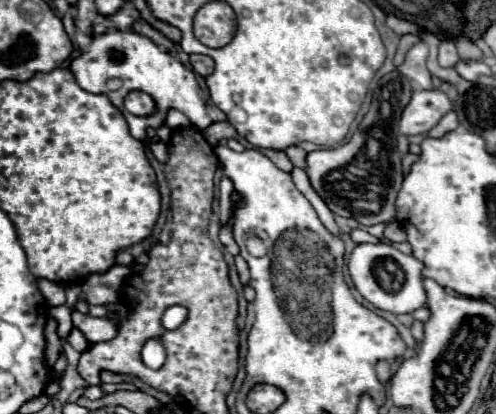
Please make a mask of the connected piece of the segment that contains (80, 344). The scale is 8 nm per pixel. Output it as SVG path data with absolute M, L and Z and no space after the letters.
M74 327L74 329L70 331L70 335L66 337L66 341L68 341L78 353L82 353L82 351L88 349L88 341L86 341L86 337L82 335L82 331L80 331L78 327Z

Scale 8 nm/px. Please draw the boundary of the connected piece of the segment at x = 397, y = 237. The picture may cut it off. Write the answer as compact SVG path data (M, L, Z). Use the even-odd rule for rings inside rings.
M392 222L388 224L385 228L385 237L394 243L400 243L406 241L406 233L399 222Z

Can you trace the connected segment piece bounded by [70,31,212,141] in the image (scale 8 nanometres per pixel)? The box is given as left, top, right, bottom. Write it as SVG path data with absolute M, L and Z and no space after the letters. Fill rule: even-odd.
M108 31L102 35L94 35L88 51L80 53L76 59L70 63L70 71L74 73L78 85L90 93L104 93L110 97L110 101L122 111L130 125L130 133L144 141L146 139L146 129L148 127L162 127L164 119L170 109L182 111L194 127L204 131L206 127L212 125L212 119L206 113L206 103L200 97L200 87L196 83L196 77L190 69L186 69L182 63L178 63L172 55L162 51L152 39L138 35L134 31ZM130 91L144 91L152 95L156 101L158 111L150 117L136 117L128 111L124 111L124 97Z

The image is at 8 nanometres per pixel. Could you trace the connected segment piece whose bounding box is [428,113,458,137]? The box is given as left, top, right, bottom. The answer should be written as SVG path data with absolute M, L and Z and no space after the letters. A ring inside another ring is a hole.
M446 113L446 115L440 119L440 123L438 123L428 135L430 135L430 137L442 137L442 135L454 131L456 127L458 127L458 117L456 117L454 113Z

